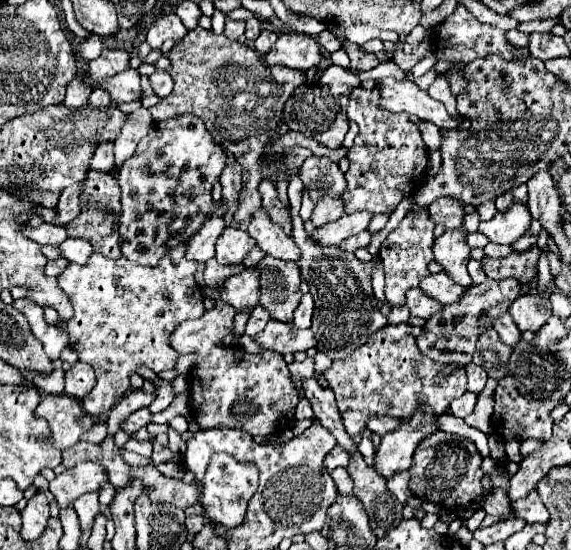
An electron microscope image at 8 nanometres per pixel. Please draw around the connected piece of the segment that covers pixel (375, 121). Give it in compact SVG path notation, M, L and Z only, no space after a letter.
M354 88L348 104L348 120L360 126L360 134L348 152L350 170L346 172L348 188L342 194L346 212L370 210L372 214L390 212L402 198L410 196L422 182L428 164L428 150L418 126L408 114L392 114L380 106L378 88Z

